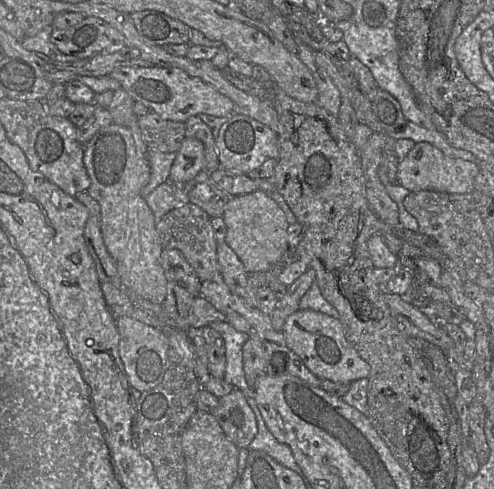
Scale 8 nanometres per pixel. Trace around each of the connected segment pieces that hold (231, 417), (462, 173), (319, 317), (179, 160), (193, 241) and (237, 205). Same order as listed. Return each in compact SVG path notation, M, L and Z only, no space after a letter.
M233 389L220 398L218 407L211 414L226 438L239 449L247 448L257 433L254 412L241 390Z
M418 142L403 158L399 159L396 178L397 182L410 192L434 190L450 194L464 194L473 191L473 179L477 170L475 162L449 157L430 143Z
M298 309L286 318L281 332L287 347L296 353L305 366L317 377L350 384L357 379L369 376L370 365L360 357L347 340L338 318L316 310Z
M185 137L171 165L168 181L182 185L205 167L204 144L196 138Z
M191 202L179 205L157 219L155 229L163 248L178 250L200 282L218 276L217 241L210 216L200 207Z
M261 189L233 195L220 216L225 224L224 242L232 249L248 273L269 271L286 251L289 225L284 212L270 194Z

